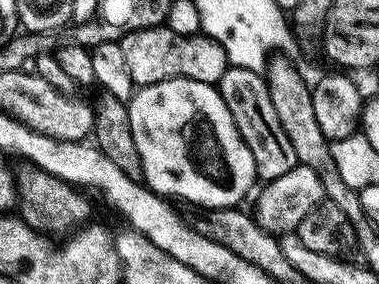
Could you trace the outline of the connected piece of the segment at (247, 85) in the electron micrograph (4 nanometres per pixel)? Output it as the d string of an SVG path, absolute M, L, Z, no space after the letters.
M227 67L219 79L218 94L224 99L228 111L233 115L240 135L254 156L254 172L263 182L280 179L280 175L288 175L292 167L296 167L298 156L296 147L292 147L292 139L288 139L288 131L284 131L284 123L280 123L280 115L276 115L276 103L272 103L270 89L262 73Z

